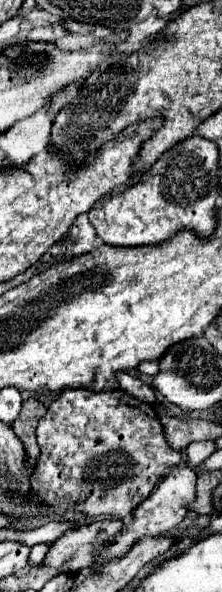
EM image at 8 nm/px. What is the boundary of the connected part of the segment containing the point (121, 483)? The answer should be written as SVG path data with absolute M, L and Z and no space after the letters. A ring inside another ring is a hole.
M78 388L78 390L66 390L66 392L62 392L54 402L48 404L48 412L46 412L46 416L38 420L36 436L38 436L40 456L38 456L36 470L34 470L32 478L30 478L30 486L32 486L30 502L42 504L44 508L38 510L36 514L32 514L32 518L46 518L48 514L62 516L62 514L66 514L66 512L82 512L82 514L88 516L88 518L96 518L96 516L114 516L114 518L118 518L118 520L122 520L122 522L128 522L132 510L152 494L152 490L154 490L157 485L155 483L163 477L165 470L177 466L182 461L182 453L174 450L172 446L166 442L166 438L164 438L164 430L162 430L162 424L160 424L160 418L158 418L158 414L156 414L154 406L152 406L152 404L146 404L146 402L134 398L134 396L130 396L130 394L124 392L124 390L86 392L86 390Z

